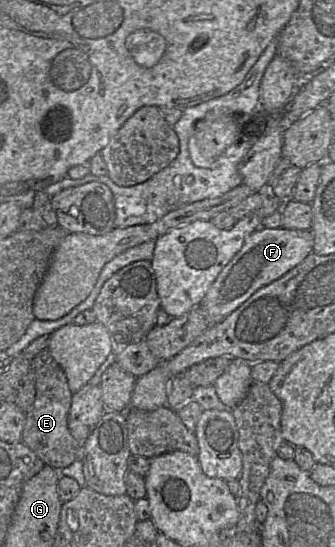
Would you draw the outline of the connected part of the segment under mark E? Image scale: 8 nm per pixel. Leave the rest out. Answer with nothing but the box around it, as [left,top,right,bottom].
[21,349,80,470]

